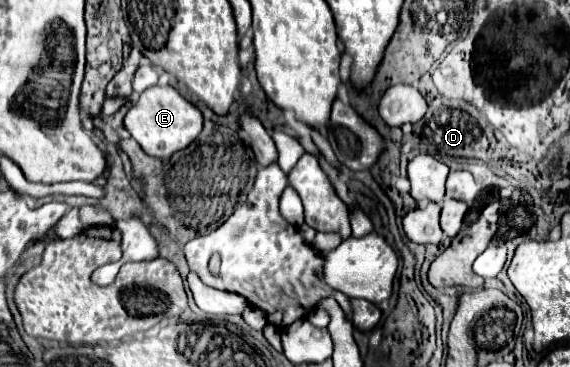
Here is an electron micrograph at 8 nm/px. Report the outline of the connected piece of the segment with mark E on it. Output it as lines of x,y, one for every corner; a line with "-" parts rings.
151,86
129,108
123,126
137,140
145,154
159,160
169,160
173,152
187,148
199,136
203,130
203,114
173,86

